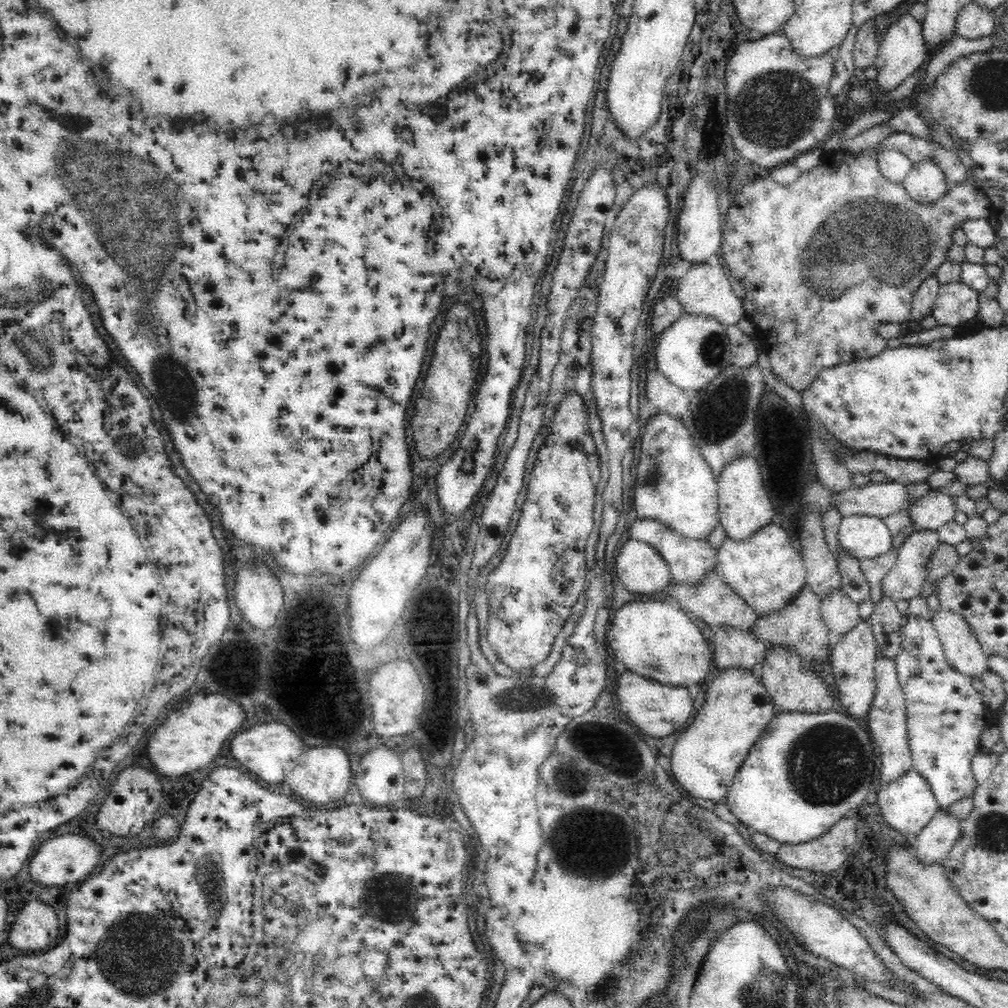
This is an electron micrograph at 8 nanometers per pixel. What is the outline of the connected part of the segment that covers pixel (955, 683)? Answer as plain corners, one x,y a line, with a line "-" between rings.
905,614
901,647
894,659
905,694
913,767
927,780
939,808
948,809
958,800
969,798
978,785
970,764
979,751
980,734
988,727
986,706
973,687
973,678
951,667
932,619

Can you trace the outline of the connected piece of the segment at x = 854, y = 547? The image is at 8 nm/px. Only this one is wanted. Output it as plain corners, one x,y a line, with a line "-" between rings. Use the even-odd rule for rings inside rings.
843,516
839,544
848,555
861,560
887,554
892,548
892,535
883,519
876,516

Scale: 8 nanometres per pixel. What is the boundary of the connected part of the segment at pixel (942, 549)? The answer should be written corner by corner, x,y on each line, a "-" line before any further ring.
940,543
927,564
927,581
919,594
927,598
930,595
933,581
943,579
947,574
950,574
951,569
959,563
961,558
962,556
958,552
956,545

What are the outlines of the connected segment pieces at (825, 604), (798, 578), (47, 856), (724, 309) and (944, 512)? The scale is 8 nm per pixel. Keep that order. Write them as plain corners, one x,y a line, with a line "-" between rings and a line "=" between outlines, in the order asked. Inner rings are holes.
838,586
836,591
821,599
821,615
834,639
844,636
860,620
858,604
=
776,522
766,524
765,527
757,530
752,537
741,542
732,540
727,536
717,548
715,571
722,577
723,582
746,602
747,607
752,608
759,616
772,614
774,611
782,611
789,607
807,583
807,570
803,565
801,553
790,545
788,532
=
62,834
58,838
50,838
36,850
34,858
30,860
30,876
42,886
62,886
68,882
84,880
98,864
100,852
102,848
94,840
82,838
78,834
=
719,255
706,260
706,263
692,264
684,277
678,279
677,299
688,315
714,316
719,323
728,327
738,325
745,318
743,302
731,287
732,278
=
929,488
928,492
921,496
917,503
914,503
909,510
909,517
912,524
918,529
936,530
947,522
954,521
957,508
953,496
944,494
939,488

